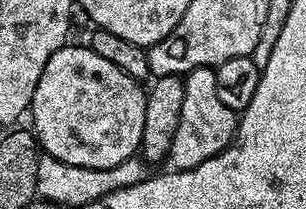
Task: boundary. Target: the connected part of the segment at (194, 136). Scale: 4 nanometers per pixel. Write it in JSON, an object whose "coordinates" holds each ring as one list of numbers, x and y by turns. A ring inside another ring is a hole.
{"coordinates":[[214,68,194,69,183,77,185,100,181,106,181,123,177,123,177,135,173,135,169,161,176,170,192,169,205,159,213,159,231,146,235,131,239,127,236,110,225,107,217,95,217,75]]}

